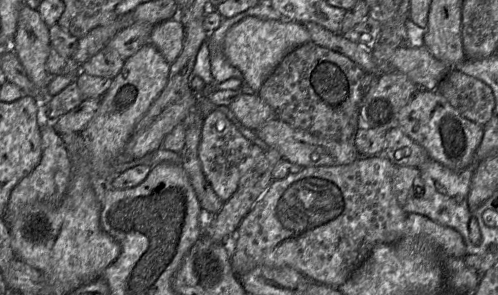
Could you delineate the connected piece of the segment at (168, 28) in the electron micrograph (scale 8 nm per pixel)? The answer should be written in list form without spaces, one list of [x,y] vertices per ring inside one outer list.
[[[176,17],[155,26],[150,35],[150,43],[172,64],[183,50],[184,38],[185,27]]]

